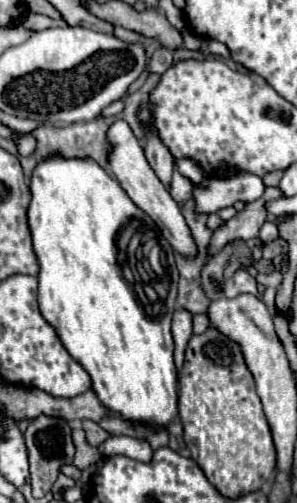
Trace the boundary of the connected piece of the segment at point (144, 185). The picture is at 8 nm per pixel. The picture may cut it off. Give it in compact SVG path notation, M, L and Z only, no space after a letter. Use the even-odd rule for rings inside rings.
M116 121L110 129L108 129L108 139L112 141L112 151L110 151L110 169L116 177L116 181L122 185L122 189L128 193L128 197L134 201L134 205L138 205L138 209L142 209L148 217L152 217L152 221L158 225L160 233L166 237L166 241L170 241L172 249L182 255L182 257L196 257L198 255L198 245L190 233L190 227L178 207L178 203L172 199L168 187L162 185L162 181L156 177L156 173L152 171L152 167L148 165L146 157L144 157L144 149L140 145L140 141L132 135L128 123L124 121Z

